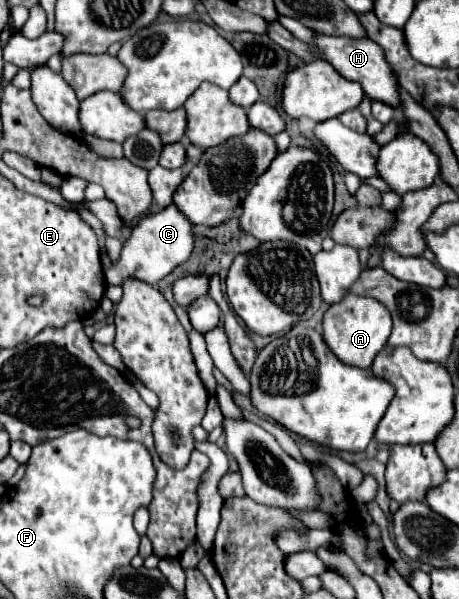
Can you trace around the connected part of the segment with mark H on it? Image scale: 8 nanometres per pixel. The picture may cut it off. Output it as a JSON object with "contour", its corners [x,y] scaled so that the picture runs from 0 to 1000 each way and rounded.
{"contour":[[[684,53],[684,57],[688,57],[688,70],[680,70],[680,73],[688,77],[688,83],[697,83],[697,100],[710,100],[715,107],[723,107],[749,130],[780,137],[806,167],[828,167],[837,174],[867,180],[867,174],[871,174],[867,130],[854,120],[854,114],[845,110],[837,87],[828,83],[828,77],[819,77],[819,70],[810,70],[806,63],[715,60],[715,57],[697,57],[697,53]]]}

